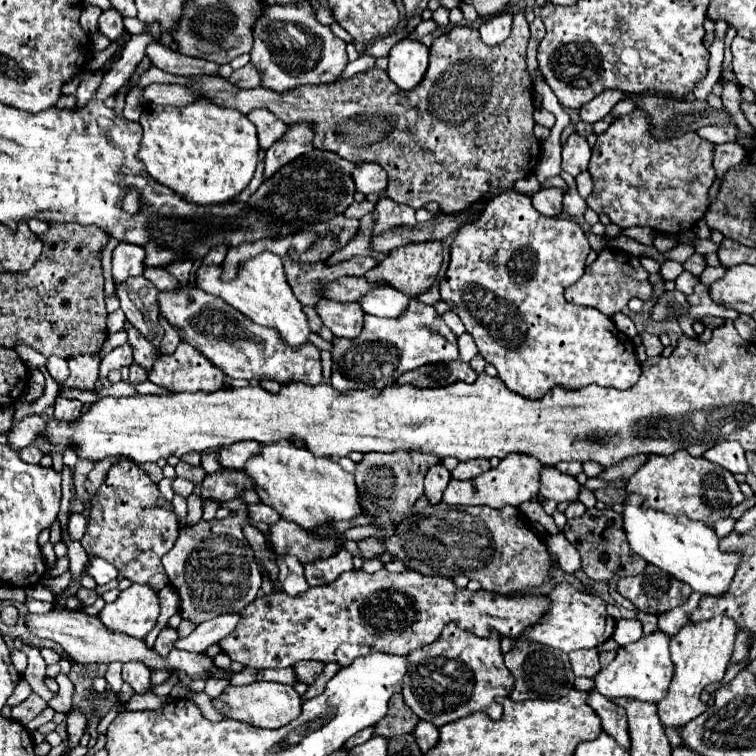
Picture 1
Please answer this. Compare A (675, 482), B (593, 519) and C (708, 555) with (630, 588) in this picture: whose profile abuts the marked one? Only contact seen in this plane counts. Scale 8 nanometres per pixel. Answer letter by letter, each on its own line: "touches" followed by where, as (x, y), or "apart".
A: apart
B: touches (636, 574)
C: touches (672, 576)

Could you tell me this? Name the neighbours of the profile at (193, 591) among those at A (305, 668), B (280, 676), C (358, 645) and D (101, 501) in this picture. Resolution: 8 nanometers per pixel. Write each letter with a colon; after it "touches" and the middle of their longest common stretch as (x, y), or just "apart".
A: apart
B: apart
C: touches (252, 600)
D: touches (167, 552)

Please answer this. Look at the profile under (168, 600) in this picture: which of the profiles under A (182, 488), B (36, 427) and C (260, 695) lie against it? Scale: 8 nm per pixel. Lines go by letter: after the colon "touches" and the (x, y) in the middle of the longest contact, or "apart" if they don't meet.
A: apart
B: apart
C: apart

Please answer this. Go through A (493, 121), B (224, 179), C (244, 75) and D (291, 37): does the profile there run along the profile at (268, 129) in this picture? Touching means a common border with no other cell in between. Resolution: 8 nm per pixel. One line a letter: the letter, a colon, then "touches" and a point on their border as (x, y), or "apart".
A: touches (271, 112)
B: touches (256, 130)
C: apart
D: apart

